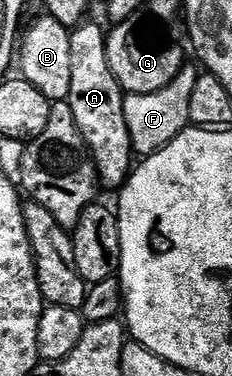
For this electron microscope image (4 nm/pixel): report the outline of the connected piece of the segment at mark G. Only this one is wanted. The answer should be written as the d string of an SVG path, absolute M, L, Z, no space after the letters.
M128 16L117 21L113 30L107 31L106 52L110 60L110 68L119 80L121 88L128 94L149 94L158 92L178 76L178 72L186 65L184 50L176 42L167 42L156 30L148 27L149 19Z

